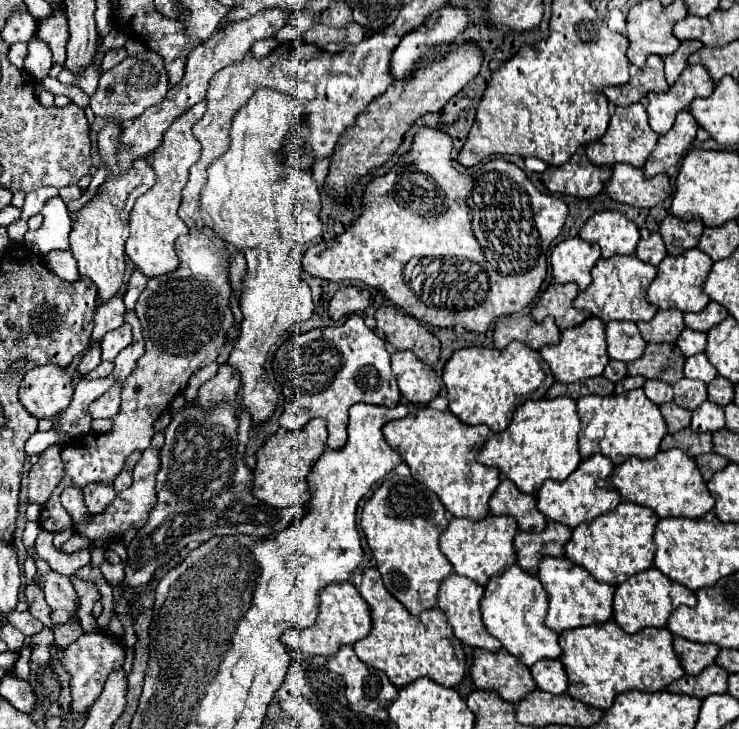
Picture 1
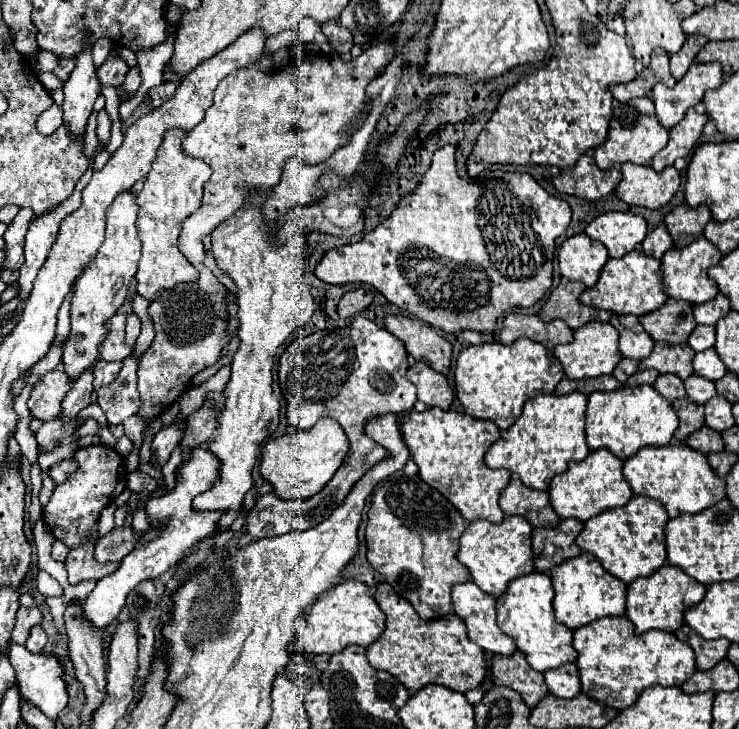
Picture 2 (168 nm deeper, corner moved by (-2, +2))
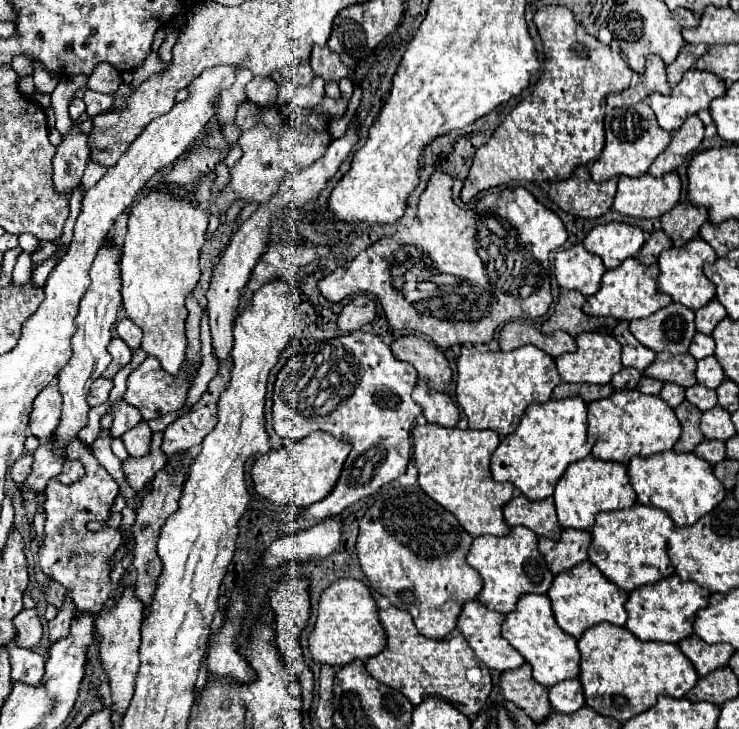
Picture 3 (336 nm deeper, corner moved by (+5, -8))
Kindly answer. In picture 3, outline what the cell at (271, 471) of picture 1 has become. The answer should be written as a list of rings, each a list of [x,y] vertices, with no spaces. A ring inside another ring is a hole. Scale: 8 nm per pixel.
[[[315,431],[301,441],[289,443],[287,447],[259,457],[251,469],[255,491],[275,505],[295,505],[305,509],[329,495],[341,477],[341,469],[349,451],[351,443],[335,439],[329,433]]]

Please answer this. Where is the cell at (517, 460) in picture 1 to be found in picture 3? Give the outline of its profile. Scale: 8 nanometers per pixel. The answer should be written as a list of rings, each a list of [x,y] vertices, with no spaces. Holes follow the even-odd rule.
[[[581,397],[549,399],[545,403],[529,405],[517,429],[501,439],[501,445],[491,457],[491,473],[497,481],[513,483],[525,497],[541,501],[553,495],[565,469],[571,463],[585,459],[589,453],[587,403]]]

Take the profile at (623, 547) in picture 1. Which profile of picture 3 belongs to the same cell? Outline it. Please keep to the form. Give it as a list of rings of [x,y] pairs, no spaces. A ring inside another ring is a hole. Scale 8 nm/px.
[[[635,503],[629,509],[599,513],[591,529],[593,541],[589,547],[589,559],[599,571],[625,591],[657,583],[673,575],[673,563],[667,555],[667,537],[673,531],[673,521],[657,507]]]

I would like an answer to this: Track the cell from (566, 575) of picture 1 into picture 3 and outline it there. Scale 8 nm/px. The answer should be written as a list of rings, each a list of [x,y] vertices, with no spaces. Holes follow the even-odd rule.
[[[583,561],[577,567],[559,573],[547,595],[553,603],[553,613],[559,627],[575,639],[579,639],[585,629],[601,621],[609,621],[613,625],[625,625],[625,619],[627,619],[625,603],[629,599],[629,593],[619,589],[609,579],[605,579],[605,575],[601,575],[597,565],[593,565],[591,561]]]

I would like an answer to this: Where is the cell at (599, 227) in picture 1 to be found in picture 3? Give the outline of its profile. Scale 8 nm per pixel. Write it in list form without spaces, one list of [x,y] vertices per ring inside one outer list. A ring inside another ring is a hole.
[[[607,223],[593,227],[583,245],[589,253],[599,255],[607,269],[619,267],[627,257],[635,257],[643,247],[643,231],[627,223]]]

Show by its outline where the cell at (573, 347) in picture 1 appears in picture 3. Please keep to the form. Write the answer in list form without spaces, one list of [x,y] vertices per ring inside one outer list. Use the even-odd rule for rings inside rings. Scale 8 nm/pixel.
[[[581,333],[577,351],[557,359],[557,369],[567,383],[605,385],[621,371],[621,345],[607,333]]]

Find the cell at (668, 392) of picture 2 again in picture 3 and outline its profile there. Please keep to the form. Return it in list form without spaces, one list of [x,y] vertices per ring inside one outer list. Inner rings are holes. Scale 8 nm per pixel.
[[[665,383],[659,395],[675,409],[675,407],[681,405],[683,399],[685,399],[685,387],[681,387],[681,385],[677,385],[677,383]]]

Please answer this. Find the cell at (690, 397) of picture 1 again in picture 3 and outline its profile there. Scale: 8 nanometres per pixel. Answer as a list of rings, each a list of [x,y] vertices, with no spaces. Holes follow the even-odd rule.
[[[693,385],[693,387],[687,387],[687,401],[693,403],[697,409],[707,411],[713,405],[717,405],[717,395],[715,395],[713,389],[707,389],[707,387],[701,387],[701,385]]]

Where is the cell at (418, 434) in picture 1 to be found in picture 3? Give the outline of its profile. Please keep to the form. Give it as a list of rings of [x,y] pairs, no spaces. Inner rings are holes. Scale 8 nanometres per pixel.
[[[425,423],[415,425],[413,439],[421,489],[449,509],[469,535],[507,535],[511,531],[503,519],[503,507],[511,501],[515,487],[493,481],[489,469],[491,455],[499,447],[499,435],[495,431],[461,431],[457,427],[445,429],[435,423]]]

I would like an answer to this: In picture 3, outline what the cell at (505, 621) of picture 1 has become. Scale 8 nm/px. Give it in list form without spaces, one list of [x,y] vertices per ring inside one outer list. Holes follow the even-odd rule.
[[[535,593],[523,595],[517,603],[517,609],[505,617],[501,635],[533,667],[533,679],[537,683],[545,687],[553,687],[555,683],[561,683],[565,679],[579,677],[581,655],[577,649],[577,639],[573,639],[571,635],[565,635],[557,627],[557,621],[553,619],[553,611],[551,611],[551,599],[547,595],[535,595]]]

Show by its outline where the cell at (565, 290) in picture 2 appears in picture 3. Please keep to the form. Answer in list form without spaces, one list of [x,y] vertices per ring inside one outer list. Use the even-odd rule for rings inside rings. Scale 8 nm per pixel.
[[[565,291],[559,297],[559,303],[555,305],[555,313],[543,323],[543,333],[553,333],[557,329],[567,331],[569,335],[577,337],[587,331],[597,333],[611,333],[615,325],[619,323],[613,317],[589,317],[581,311],[585,303],[585,297],[579,291]]]

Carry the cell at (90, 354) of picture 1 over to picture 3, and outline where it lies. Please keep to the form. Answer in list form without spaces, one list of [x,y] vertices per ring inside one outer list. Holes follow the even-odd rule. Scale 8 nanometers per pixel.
[[[51,439],[47,445],[43,445],[43,447],[39,447],[39,451],[35,451],[31,475],[25,479],[25,483],[19,485],[19,491],[25,491],[25,489],[35,491],[35,493],[43,491],[47,487],[47,481],[61,473],[63,463],[65,461],[61,461],[53,455],[53,439]]]

